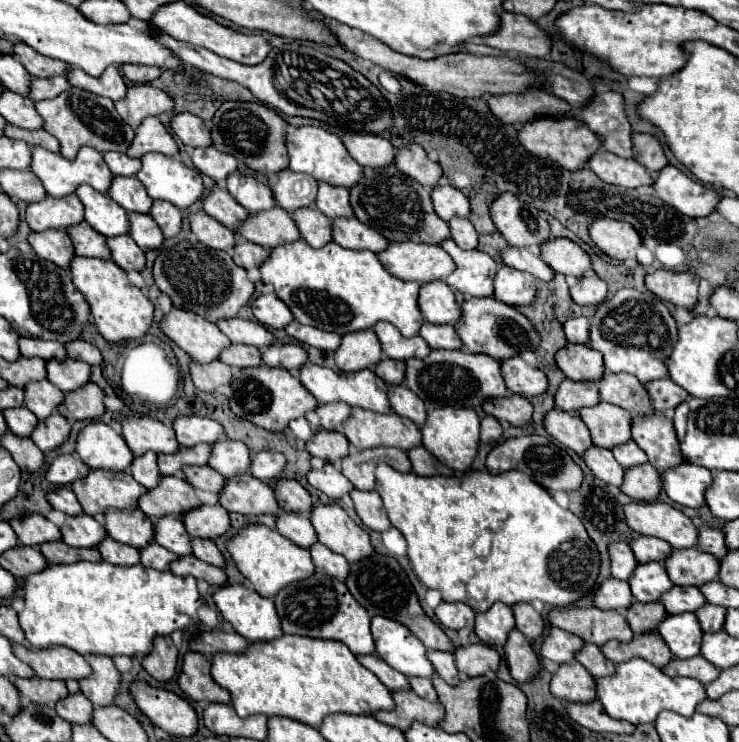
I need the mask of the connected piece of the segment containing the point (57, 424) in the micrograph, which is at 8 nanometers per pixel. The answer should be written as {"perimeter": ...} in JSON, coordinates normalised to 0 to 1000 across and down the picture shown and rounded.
{"perimeter":[[[73,557],[68,565],[51,570],[49,581],[43,584],[43,594],[51,600],[51,605],[65,611],[92,594],[95,578],[95,570],[81,557]]]}

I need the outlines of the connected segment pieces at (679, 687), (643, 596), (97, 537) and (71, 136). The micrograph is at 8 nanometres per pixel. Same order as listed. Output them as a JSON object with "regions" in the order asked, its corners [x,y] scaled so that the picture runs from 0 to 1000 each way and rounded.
{"regions":[[[[853,888],[850,894],[834,896],[834,910],[806,915],[809,945],[817,950],[828,969],[844,969],[855,977],[885,974],[888,966],[904,956],[926,966],[936,966],[942,953],[955,942],[955,929],[934,912],[904,912],[896,902],[885,899],[871,888]]],[[[888,756],[863,761],[850,786],[853,786],[858,807],[866,813],[890,810],[899,799],[904,799],[912,791],[912,786],[907,783],[901,772],[901,764]]],[[[108,694],[108,697],[89,697],[84,708],[84,721],[89,735],[114,740],[114,737],[133,737],[143,724],[143,713],[127,697]]],[[[100,117],[97,123],[89,123],[76,133],[51,136],[49,150],[60,160],[60,174],[81,190],[81,198],[84,198],[81,206],[95,217],[103,214],[111,198],[127,198],[135,206],[143,206],[143,204],[168,206],[181,190],[181,174],[162,160],[162,155],[154,147],[154,139],[122,123],[111,123]]]]}

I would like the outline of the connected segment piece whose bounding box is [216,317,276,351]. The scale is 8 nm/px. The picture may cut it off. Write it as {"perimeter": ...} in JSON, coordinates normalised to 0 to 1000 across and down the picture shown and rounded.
{"perimeter":[[[325,427],[317,430],[306,430],[292,435],[298,441],[298,446],[314,460],[314,462],[327,462],[327,465],[341,465],[349,468],[352,473],[363,470],[373,454],[349,433],[333,433]]]}

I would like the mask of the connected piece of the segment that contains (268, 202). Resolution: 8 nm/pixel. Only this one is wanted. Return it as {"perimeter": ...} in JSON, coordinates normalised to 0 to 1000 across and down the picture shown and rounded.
{"perimeter":[[[314,233],[309,236],[309,260],[336,284],[355,287],[373,279],[373,268],[368,255],[352,244],[346,244],[338,233]]]}

